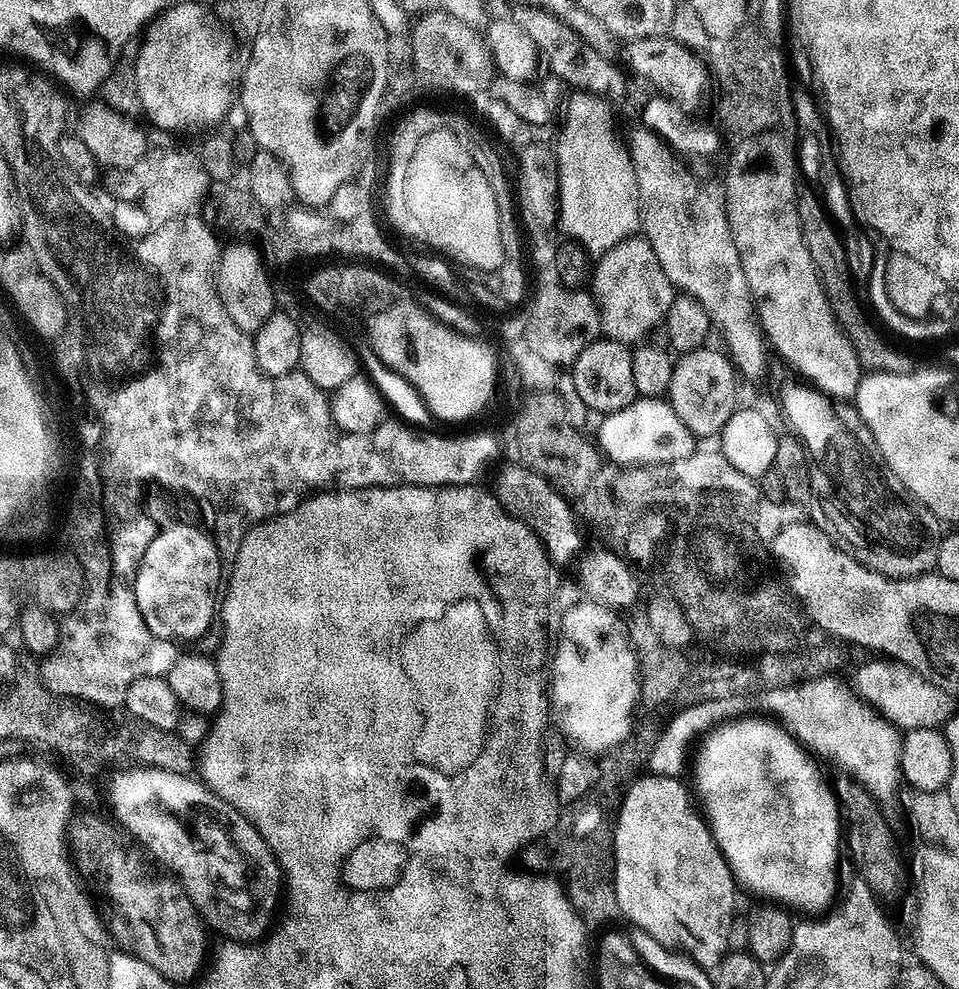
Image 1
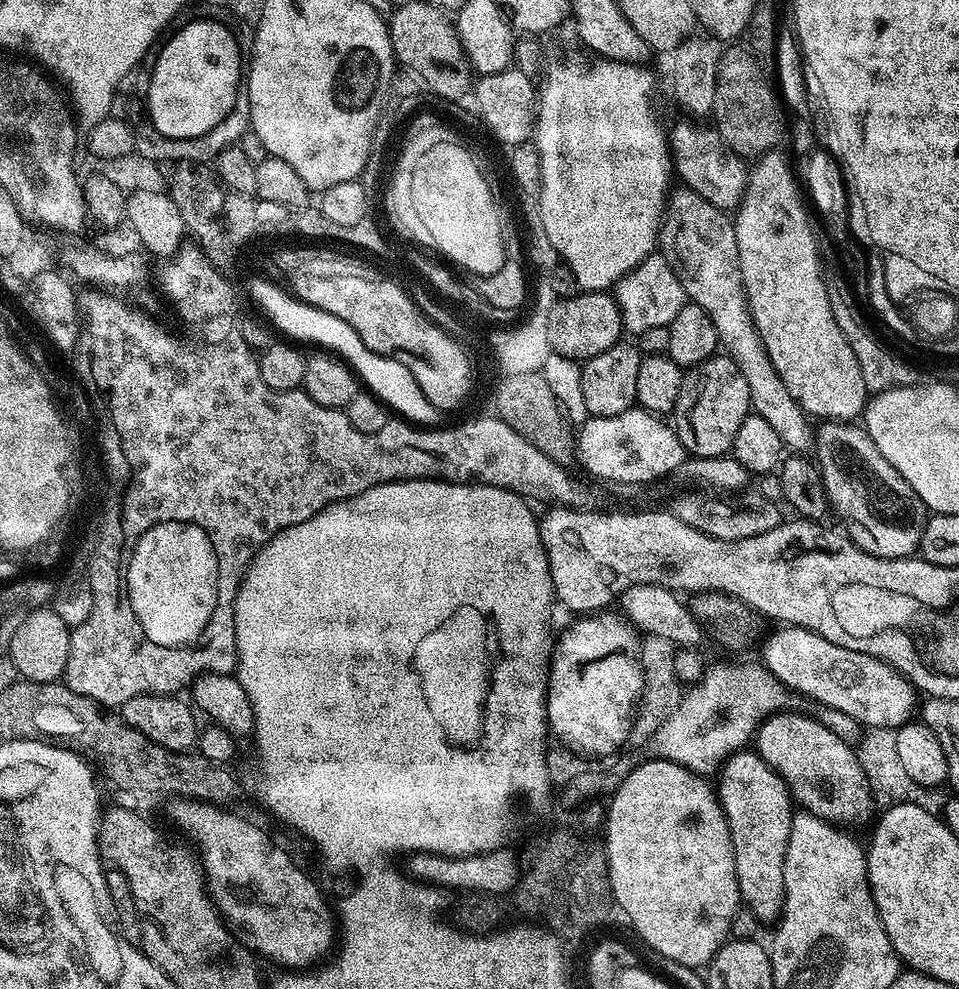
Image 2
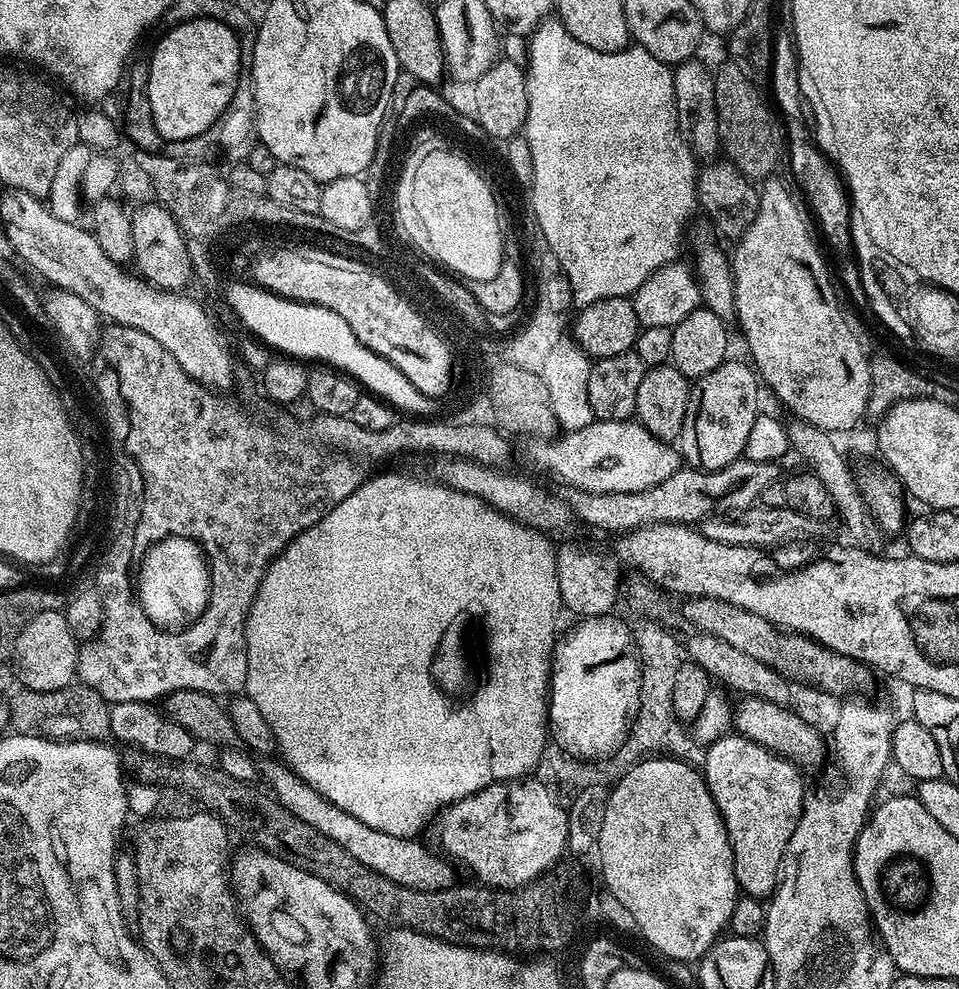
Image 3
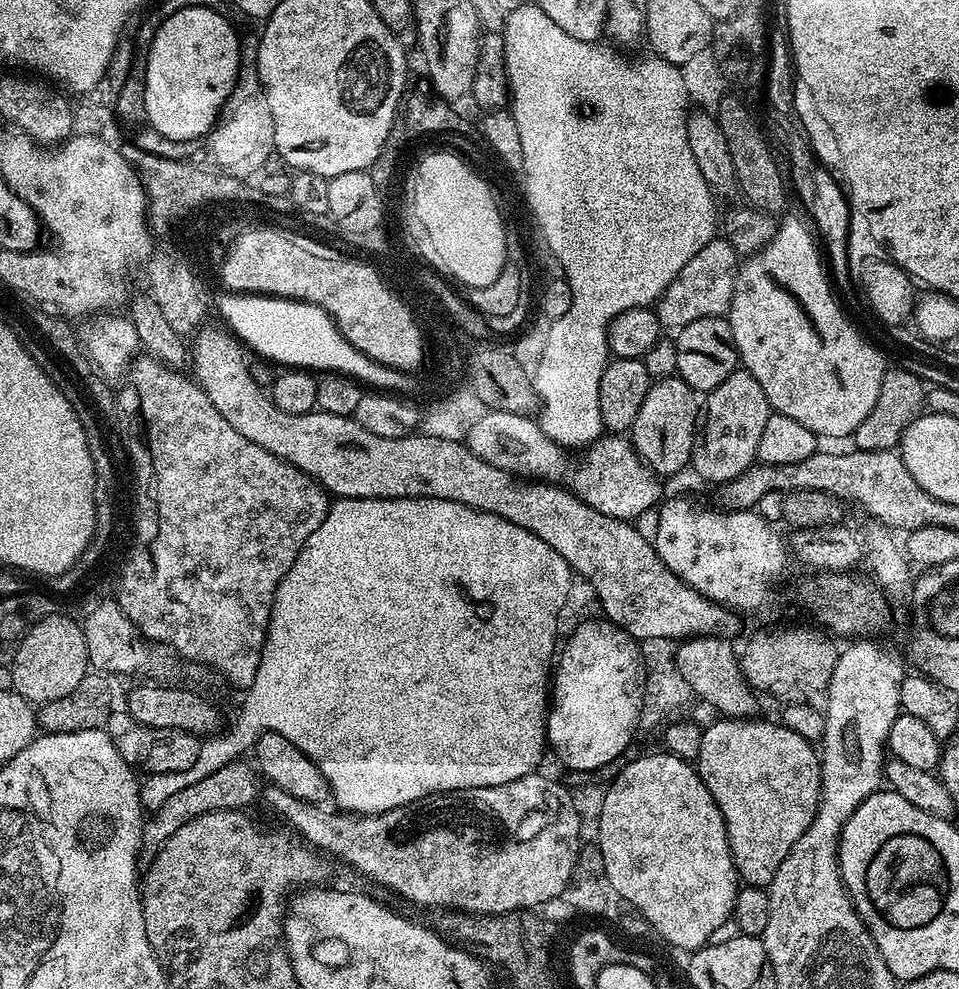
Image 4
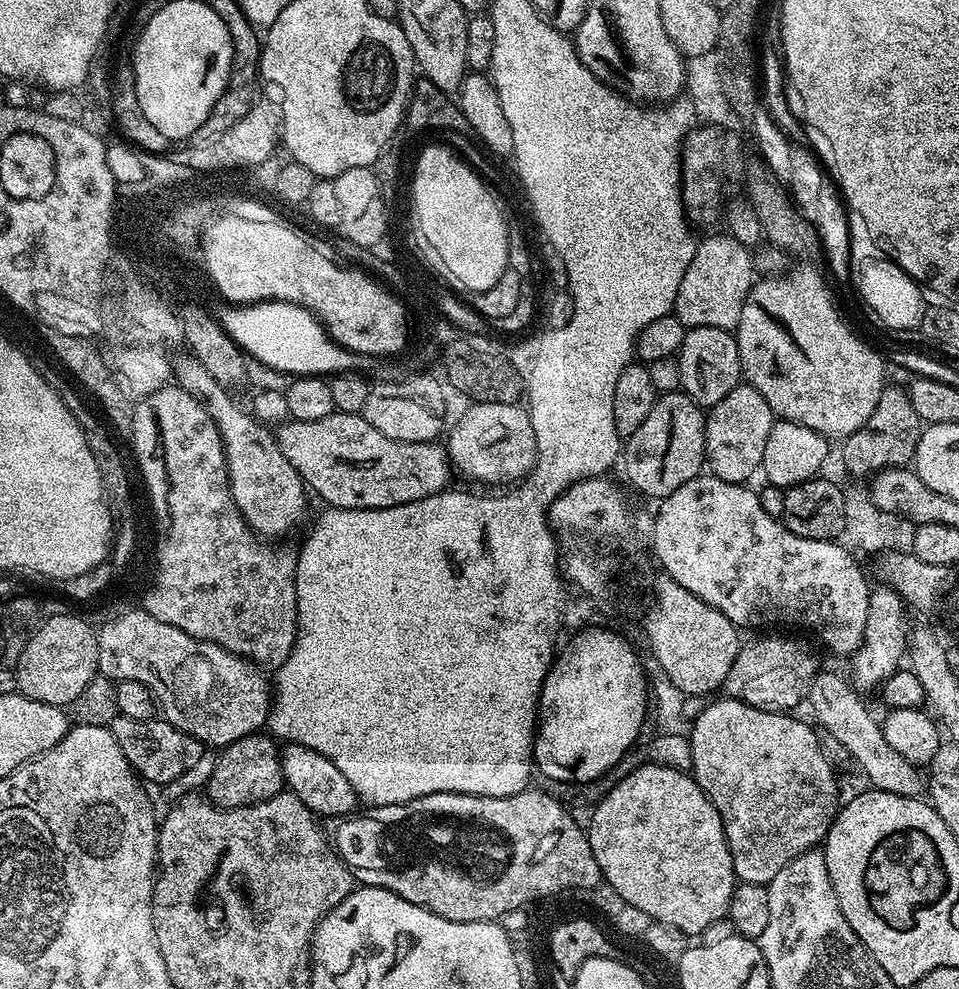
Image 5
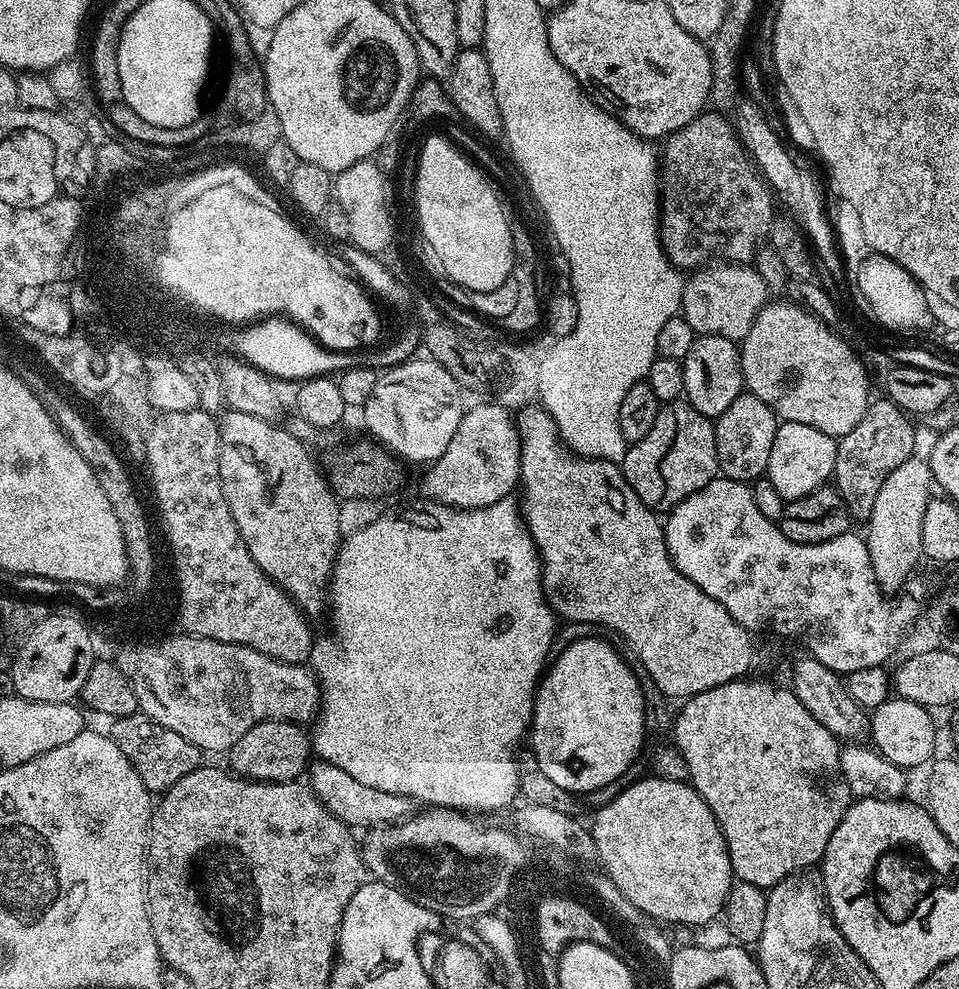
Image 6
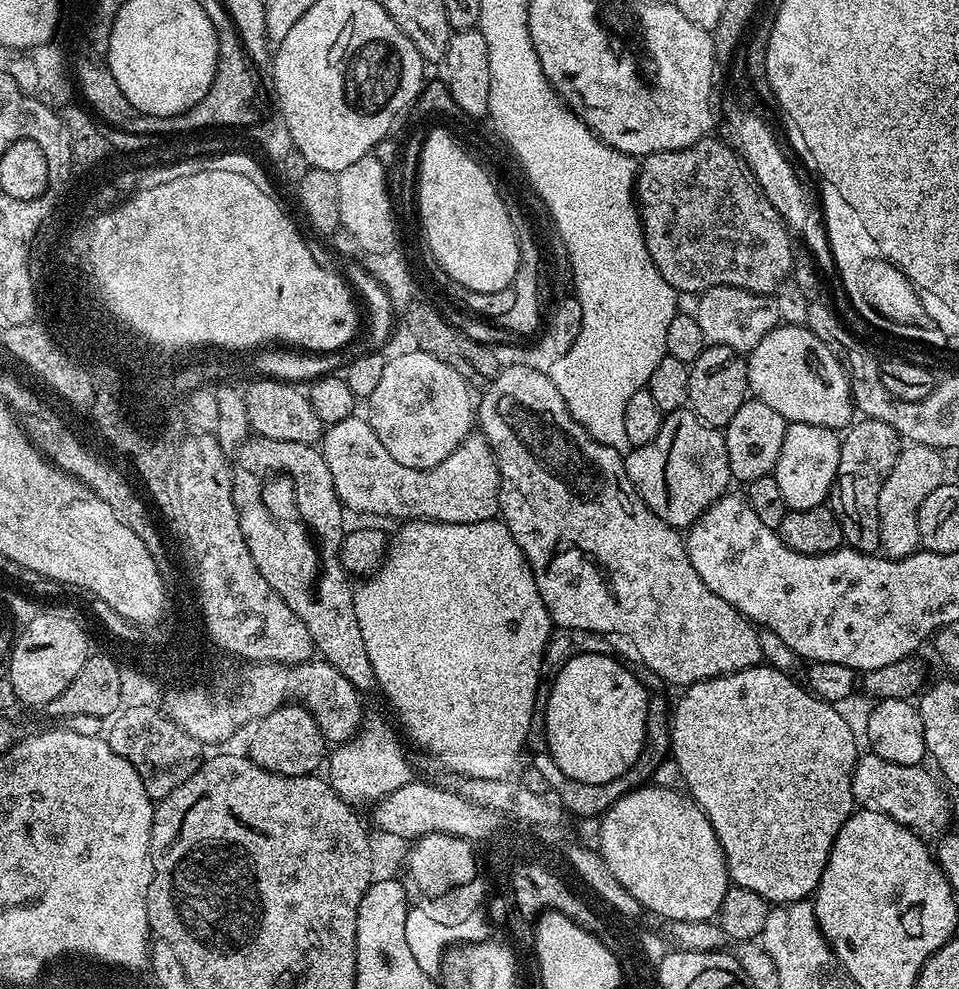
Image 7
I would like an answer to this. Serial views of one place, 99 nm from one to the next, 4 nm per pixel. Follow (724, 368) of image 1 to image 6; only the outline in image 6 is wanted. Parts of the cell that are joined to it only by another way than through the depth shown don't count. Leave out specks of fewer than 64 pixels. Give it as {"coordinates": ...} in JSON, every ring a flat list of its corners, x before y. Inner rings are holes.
{"coordinates":[[742,394,726,406,721,416,715,417,716,445,720,472,727,479,753,482,763,477,768,471,770,446,774,446,774,434,778,417,775,412,762,402,762,398,751,394]]}

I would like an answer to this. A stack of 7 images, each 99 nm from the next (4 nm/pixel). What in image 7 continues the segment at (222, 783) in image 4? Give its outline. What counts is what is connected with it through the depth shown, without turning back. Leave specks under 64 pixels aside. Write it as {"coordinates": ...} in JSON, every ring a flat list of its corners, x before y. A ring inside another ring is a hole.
{"coordinates":[[286,703,283,707,266,714,251,729,252,741,247,755,257,764,283,776,311,776,319,764,326,760,326,741,319,732,318,723,300,703]]}

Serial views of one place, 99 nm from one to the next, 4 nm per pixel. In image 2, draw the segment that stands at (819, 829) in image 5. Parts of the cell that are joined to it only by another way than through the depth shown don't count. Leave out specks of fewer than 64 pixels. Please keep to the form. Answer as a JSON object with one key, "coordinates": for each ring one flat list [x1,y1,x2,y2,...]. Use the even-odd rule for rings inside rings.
{"coordinates":[[755,751,733,752,719,769,718,799,730,826,734,866,738,878,738,890,743,907,756,915,761,925,768,926,779,921,784,911,784,855,792,829,794,801,784,780]]}

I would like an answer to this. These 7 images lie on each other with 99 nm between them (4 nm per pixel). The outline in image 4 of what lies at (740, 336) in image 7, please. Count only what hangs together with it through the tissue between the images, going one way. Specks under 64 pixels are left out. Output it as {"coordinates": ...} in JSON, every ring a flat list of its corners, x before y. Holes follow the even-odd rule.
{"coordinates":[[727,238,711,240,682,270,678,270,678,278,666,286,664,293,654,305,656,317,665,329,679,330,690,322,698,322,698,318,724,316,730,302,734,298,734,286,738,271,738,255]]}

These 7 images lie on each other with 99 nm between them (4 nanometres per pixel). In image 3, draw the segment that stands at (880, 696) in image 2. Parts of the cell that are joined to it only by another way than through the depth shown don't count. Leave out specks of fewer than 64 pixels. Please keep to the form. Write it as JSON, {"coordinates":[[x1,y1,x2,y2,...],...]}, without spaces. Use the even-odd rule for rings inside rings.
{"coordinates":[[709,596,688,598,683,603,680,612,684,615,686,623,693,624,692,628,697,633,720,638,766,666,775,668,793,681,805,681,839,698,844,696,843,692,859,693,856,691,868,684,870,672,861,661,851,660,848,656,831,652,830,649,808,639,807,636,778,630,769,620,758,614,750,614,750,610,742,610,742,606,734,606,730,602,722,602]]}

